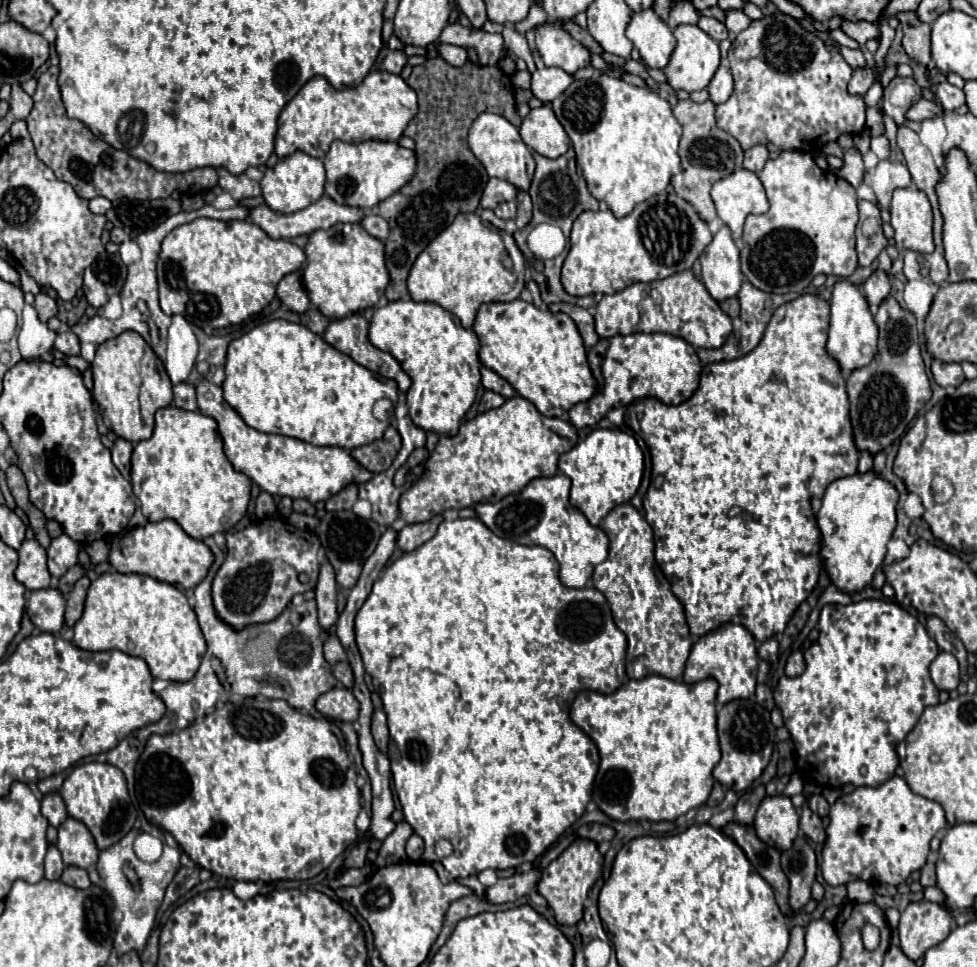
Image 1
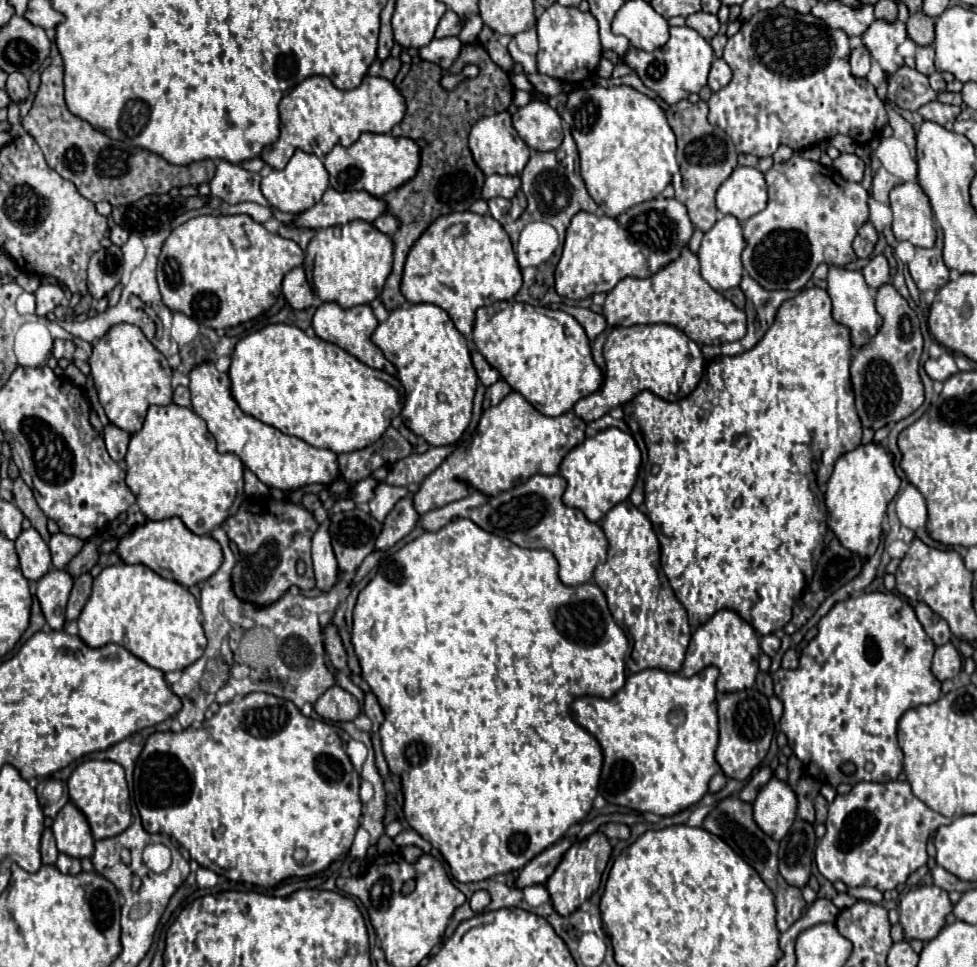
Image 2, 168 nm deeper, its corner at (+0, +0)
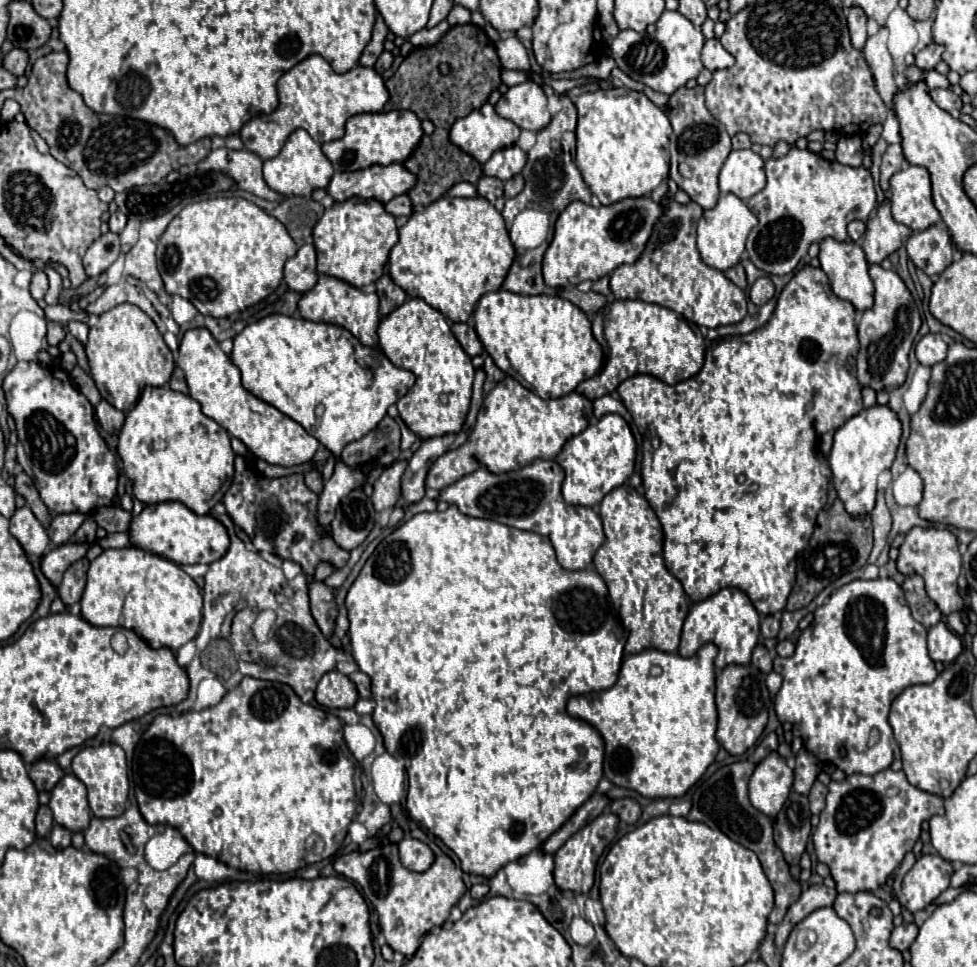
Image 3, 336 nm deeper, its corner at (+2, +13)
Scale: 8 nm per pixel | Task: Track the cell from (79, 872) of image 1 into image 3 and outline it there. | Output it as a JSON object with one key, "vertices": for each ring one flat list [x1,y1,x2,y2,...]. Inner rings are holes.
{"vertices":[[54,825,52,827,52,831,50,831,50,843,54,845,54,847,60,847,60,849,64,849,64,847,70,847,70,837,72,837,72,831,68,831,66,827,62,827,62,825]]}

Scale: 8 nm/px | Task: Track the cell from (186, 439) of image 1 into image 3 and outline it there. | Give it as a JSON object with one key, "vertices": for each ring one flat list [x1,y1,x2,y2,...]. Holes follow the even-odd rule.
{"vertices":[[144,387,138,403,126,415,126,421,118,435,118,453,124,463,124,473,134,485,134,497,142,503,180,501,198,515,210,513,210,509,222,499,222,487,234,475,234,451,230,447,230,435,214,419,200,411,200,403,190,395,172,391,170,387]]}

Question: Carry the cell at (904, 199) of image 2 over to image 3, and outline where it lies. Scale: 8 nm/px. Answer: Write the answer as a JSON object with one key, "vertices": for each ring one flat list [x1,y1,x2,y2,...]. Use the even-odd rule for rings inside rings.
{"vertices":[[908,165,890,179,890,201,894,221,922,231,940,219,938,209,932,203,930,173,926,167]]}

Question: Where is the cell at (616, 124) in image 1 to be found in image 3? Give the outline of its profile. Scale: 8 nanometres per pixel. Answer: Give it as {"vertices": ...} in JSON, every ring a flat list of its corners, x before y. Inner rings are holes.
{"vertices":[[608,89,584,93,576,99,576,165,602,205,628,197,646,197,668,177,668,137,672,133,666,113,646,95,632,89]]}

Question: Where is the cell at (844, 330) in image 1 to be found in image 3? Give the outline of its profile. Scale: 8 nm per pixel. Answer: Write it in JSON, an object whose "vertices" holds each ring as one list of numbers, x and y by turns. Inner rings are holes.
{"vertices":[[826,237,820,241,820,267,826,271,832,291,840,297,840,299,848,299,858,311,866,311,870,309,870,305,874,303,874,283,868,275,868,261,866,255,862,251,862,247,854,241,834,241,832,237]]}

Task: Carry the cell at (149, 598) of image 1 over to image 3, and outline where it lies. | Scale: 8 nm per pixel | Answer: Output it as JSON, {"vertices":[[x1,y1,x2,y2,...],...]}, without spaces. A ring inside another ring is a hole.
{"vertices":[[132,545,106,549,90,563,80,605,88,623,132,629,154,649,180,649,196,637,202,621,202,593,194,579,176,563]]}

